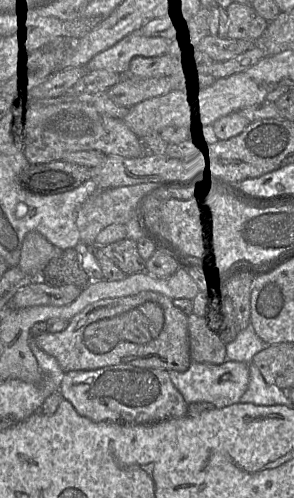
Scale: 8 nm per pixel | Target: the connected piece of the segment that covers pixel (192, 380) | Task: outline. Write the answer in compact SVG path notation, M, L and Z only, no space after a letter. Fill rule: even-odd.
M228 359L221 364L192 361L186 371L179 372L170 370L168 374L174 386L188 404L194 402L209 402L216 408L223 408L239 403L242 395L247 390L250 379L248 364L249 363L236 362Z

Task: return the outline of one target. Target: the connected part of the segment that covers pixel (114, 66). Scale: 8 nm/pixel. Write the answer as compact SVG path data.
M135 31L99 53L88 64L88 72L99 69L124 73L135 57L158 58L169 53L169 44L160 36L145 36Z

